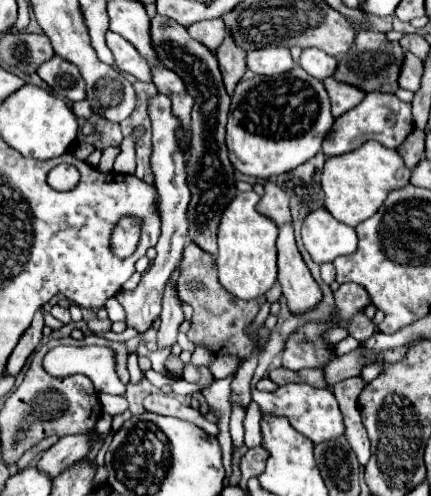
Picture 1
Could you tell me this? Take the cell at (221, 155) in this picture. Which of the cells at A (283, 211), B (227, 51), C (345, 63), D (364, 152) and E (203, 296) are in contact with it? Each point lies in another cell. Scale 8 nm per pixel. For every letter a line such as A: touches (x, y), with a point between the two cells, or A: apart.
A: apart
B: touches (222, 76)
C: apart
D: apart
E: touches (201, 248)

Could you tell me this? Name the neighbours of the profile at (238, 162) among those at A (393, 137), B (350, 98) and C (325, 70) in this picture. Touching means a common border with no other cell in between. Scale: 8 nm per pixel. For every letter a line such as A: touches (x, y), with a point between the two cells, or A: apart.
A: touches (327, 135)
B: touches (329, 99)
C: touches (309, 73)

